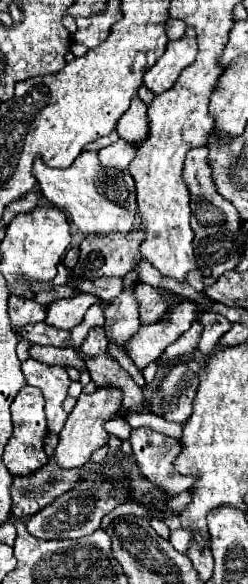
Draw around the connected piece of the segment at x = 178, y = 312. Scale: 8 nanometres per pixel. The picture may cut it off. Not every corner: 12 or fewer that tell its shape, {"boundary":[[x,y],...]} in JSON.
{"boundary":[[183,300],[125,346],[139,368],[155,362],[203,308]]}

